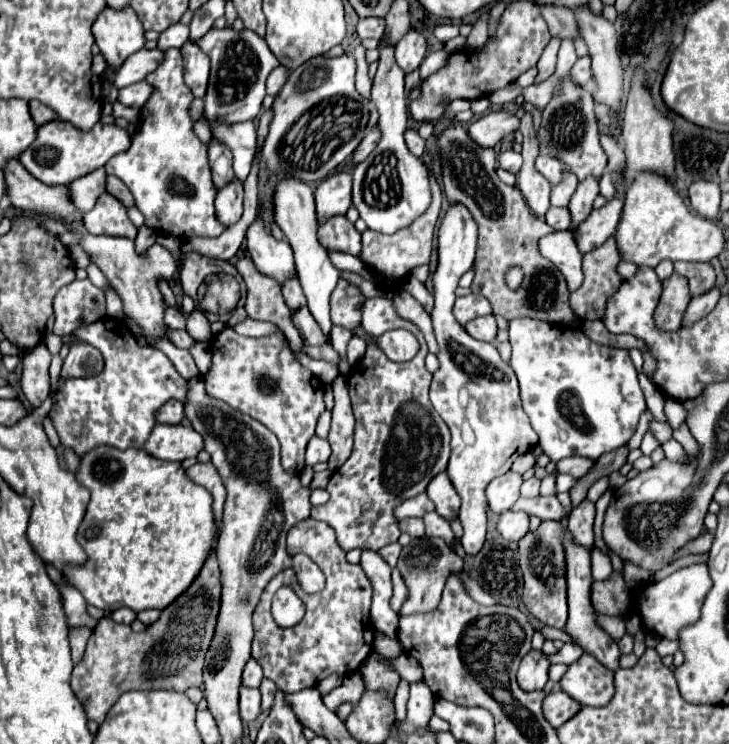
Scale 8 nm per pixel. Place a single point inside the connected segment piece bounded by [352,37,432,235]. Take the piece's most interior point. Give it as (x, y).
(391, 188)

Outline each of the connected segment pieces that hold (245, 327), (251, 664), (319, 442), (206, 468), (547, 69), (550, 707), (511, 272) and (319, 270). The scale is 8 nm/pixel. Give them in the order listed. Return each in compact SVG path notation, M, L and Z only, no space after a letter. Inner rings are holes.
M244 319L242 323L232 327L236 333L240 335L248 335L248 337L262 337L262 335L270 335L274 329L278 331L278 327L274 327L272 323L266 321L252 321L252 319Z
M250 659L242 673L242 685L244 687L260 687L260 681L262 681L262 669L256 663L256 659Z
M312 437L308 441L308 447L306 447L306 465L316 465L320 461L328 461L330 457L330 443L328 439L322 439L322 437Z
M194 463L190 469L186 469L186 475L206 487L212 497L214 497L214 513L216 513L216 521L218 521L218 529L220 529L220 523L222 523L222 507L224 507L224 499L226 499L226 493L224 493L224 485L220 481L220 475L216 473L216 467L212 463Z
M552 37L552 41L550 41L548 47L544 49L544 53L542 53L542 57L540 57L538 65L536 65L538 75L536 75L534 85L546 81L546 79L554 73L554 69L556 69L556 53L558 53L558 47L560 47L560 41L558 41L556 37Z
M564 691L560 693L550 693L544 699L544 717L548 719L548 723L552 723L552 727L560 727L564 725L572 715L576 715L580 711L580 703L574 701L572 697L568 697Z
M512 267L512 269L508 269L508 273L506 273L504 279L506 279L508 289L516 291L516 289L520 289L520 285L522 285L522 281L524 281L524 271L522 271L520 267Z
M286 177L274 185L272 193L274 201L274 221L278 227L284 231L290 247L294 249L294 259L296 259L296 271L300 285L304 289L304 295L308 297L308 309L322 327L322 331L328 335L332 329L330 321L330 295L340 279L340 271L332 265L328 253L320 247L316 239L316 209L314 209L314 191L308 183L296 181L294 177Z

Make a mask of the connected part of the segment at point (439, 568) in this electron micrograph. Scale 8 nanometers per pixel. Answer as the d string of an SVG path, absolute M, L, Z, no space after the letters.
M418 537L412 539L406 547L402 547L400 559L398 559L398 569L408 585L410 591L410 601L404 603L400 615L404 613L426 613L432 611L440 603L440 595L444 589L444 583L450 575L450 571L460 571L462 569L462 559L448 549L448 545L440 537Z

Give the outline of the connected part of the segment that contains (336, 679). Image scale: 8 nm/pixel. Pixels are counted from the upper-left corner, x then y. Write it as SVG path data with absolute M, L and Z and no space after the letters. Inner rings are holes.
M332 675L332 677L326 677L324 681L320 681L318 685L316 685L316 689L320 691L320 695L324 697L324 695L328 695L334 687L338 687L342 683L342 677L340 675Z

